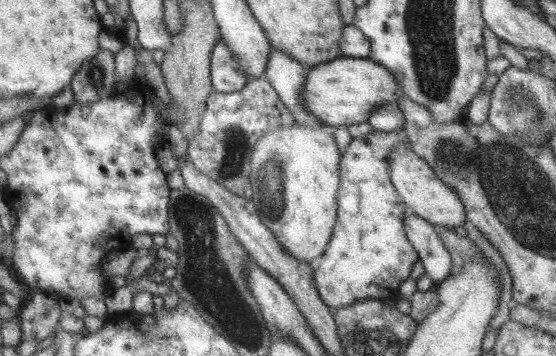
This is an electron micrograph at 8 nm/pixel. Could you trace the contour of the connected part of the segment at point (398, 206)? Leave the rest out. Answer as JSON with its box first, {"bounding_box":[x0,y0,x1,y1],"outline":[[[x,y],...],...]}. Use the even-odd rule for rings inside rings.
{"bounding_box":[313,129,418,309],"outline":[[[372,129],[370,135],[361,140],[353,140],[350,142],[348,147],[346,148],[346,152],[342,155],[340,160],[340,187],[337,195],[337,221],[336,226],[333,229],[332,237],[330,238],[330,243],[328,248],[324,251],[324,254],[321,256],[319,262],[315,265],[315,269],[313,271],[313,280],[317,285],[318,293],[322,298],[322,301],[331,308],[340,309],[341,307],[348,307],[350,305],[354,305],[356,302],[370,298],[378,298],[378,299],[386,299],[390,297],[396,289],[399,289],[400,283],[402,281],[408,279],[410,272],[412,271],[412,267],[414,267],[415,263],[418,261],[418,253],[414,250],[414,246],[409,242],[409,239],[404,234],[404,224],[402,224],[402,217],[404,217],[404,213],[408,211],[407,206],[403,203],[402,197],[396,192],[396,188],[392,184],[389,174],[389,153],[392,150],[395,150],[395,147],[398,144],[404,144],[400,142],[400,138],[398,137],[399,131],[378,131],[377,129]]]}

